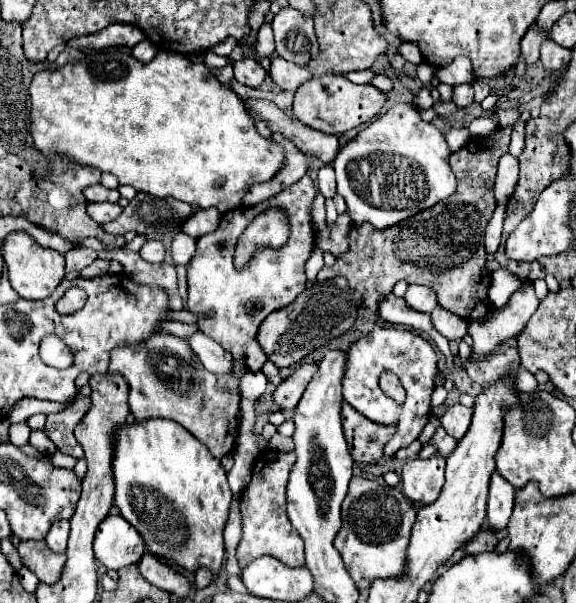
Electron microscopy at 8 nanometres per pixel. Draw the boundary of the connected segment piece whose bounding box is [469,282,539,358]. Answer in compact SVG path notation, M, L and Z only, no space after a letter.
M525 282L521 290L511 296L507 306L491 312L489 320L469 322L469 334L473 338L473 352L469 358L481 358L485 354L491 354L501 342L517 336L529 322L537 306L539 300L535 296L533 284Z

